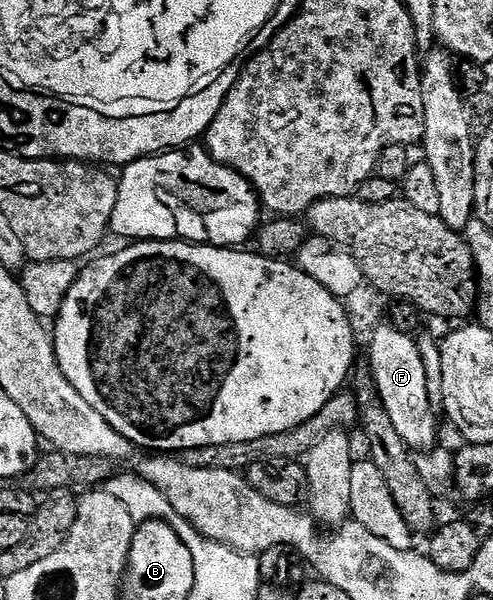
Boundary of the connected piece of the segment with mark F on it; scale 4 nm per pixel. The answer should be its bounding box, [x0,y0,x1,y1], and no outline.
[368,322,439,450]

